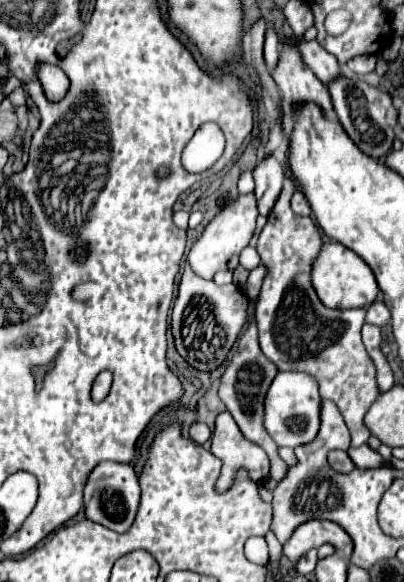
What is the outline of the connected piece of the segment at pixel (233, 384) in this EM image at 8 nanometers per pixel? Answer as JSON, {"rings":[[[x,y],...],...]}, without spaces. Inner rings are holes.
{"rings":[[[251,319],[249,325],[241,331],[241,337],[237,339],[235,349],[231,351],[231,357],[225,363],[225,371],[223,371],[223,377],[221,377],[221,383],[219,383],[219,399],[225,403],[227,411],[233,415],[241,433],[249,441],[253,441],[253,443],[257,443],[259,447],[265,449],[265,453],[269,455],[269,461],[271,461],[269,473],[275,481],[279,481],[279,479],[283,479],[287,465],[281,461],[281,457],[277,455],[277,445],[273,443],[273,439],[263,429],[263,399],[265,399],[269,383],[273,381],[275,375],[277,375],[277,367],[273,363],[269,363],[267,357],[261,353],[259,343],[257,343],[257,325]]]}

